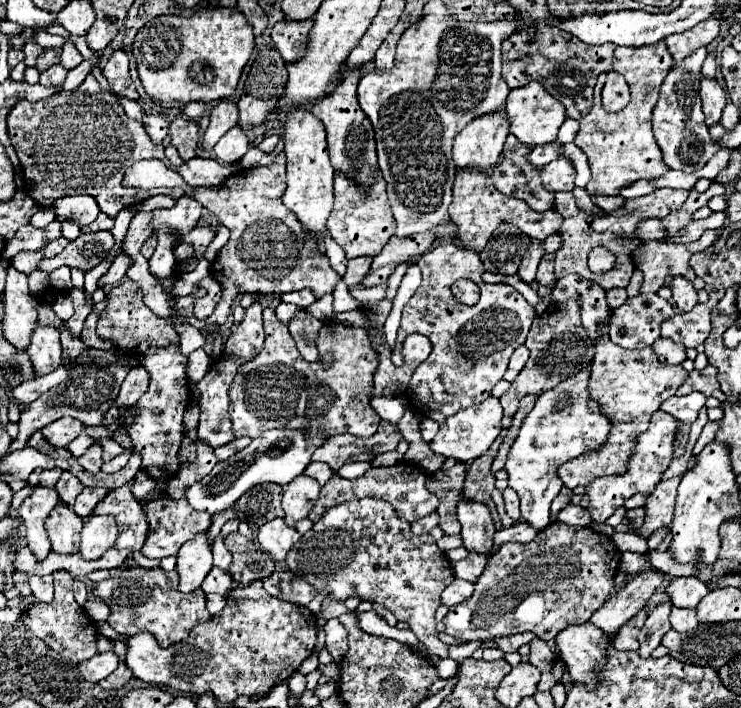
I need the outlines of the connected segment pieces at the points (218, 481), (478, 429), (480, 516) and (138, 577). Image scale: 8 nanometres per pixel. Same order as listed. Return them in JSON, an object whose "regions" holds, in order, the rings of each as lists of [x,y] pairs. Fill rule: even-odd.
{"regions":[[[[267,430],[267,432],[263,432],[263,436],[251,440],[251,444],[247,448],[239,450],[229,460],[217,462],[215,468],[211,470],[211,474],[207,474],[205,478],[201,478],[193,486],[189,486],[187,502],[191,508],[203,510],[203,512],[209,512],[211,516],[215,516],[219,512],[229,510],[249,488],[253,488],[257,484],[271,482],[271,484],[285,486],[293,478],[303,474],[303,470],[311,462],[311,454],[313,454],[315,446],[319,446],[325,440],[327,438],[321,438],[321,434],[303,436],[301,432],[293,432],[293,430]]],[[[489,396],[485,402],[481,402],[479,406],[469,406],[465,410],[459,410],[455,416],[451,416],[437,432],[437,436],[431,440],[431,448],[433,452],[441,454],[441,456],[451,456],[459,462],[467,462],[467,460],[475,460],[481,454],[485,454],[489,450],[489,446],[493,444],[493,440],[499,436],[501,432],[501,418],[503,418],[503,408],[499,404],[499,398]]],[[[461,498],[457,504],[457,518],[461,522],[463,546],[469,552],[481,552],[491,556],[495,526],[489,508],[481,502]]],[[[135,566],[129,572],[121,572],[115,578],[103,580],[95,584],[93,594],[95,596],[111,596],[111,616],[107,618],[107,624],[125,636],[151,632],[161,648],[169,648],[171,644],[177,644],[189,636],[189,632],[211,618],[207,610],[205,592],[201,588],[183,594],[177,590],[179,576],[173,572],[165,572],[161,568],[145,570],[141,566]]]]}

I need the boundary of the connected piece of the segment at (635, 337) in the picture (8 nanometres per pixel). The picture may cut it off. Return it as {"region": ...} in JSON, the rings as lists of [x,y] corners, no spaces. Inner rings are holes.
{"region":[[[639,294],[613,310],[609,338],[623,348],[645,348],[659,338],[661,324],[675,316],[671,302],[657,294]]]}

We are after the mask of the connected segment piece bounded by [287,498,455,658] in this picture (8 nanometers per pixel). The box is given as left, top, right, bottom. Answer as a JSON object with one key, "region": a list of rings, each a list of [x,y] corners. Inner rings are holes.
{"region":[[[361,498],[343,502],[327,510],[319,522],[293,546],[287,558],[287,566],[293,574],[305,578],[317,592],[329,592],[335,600],[345,602],[351,596],[359,596],[365,602],[381,604],[395,614],[399,622],[407,622],[417,634],[427,654],[447,658],[447,644],[435,636],[435,610],[441,606],[441,592],[453,582],[453,570],[447,556],[437,548],[431,534],[415,536],[407,522],[401,522],[387,502],[377,498]]]}

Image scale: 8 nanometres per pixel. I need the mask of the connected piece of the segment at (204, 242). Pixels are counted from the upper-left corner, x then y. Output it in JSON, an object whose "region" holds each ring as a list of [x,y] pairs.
{"region":[[[196,226],[185,238],[181,238],[179,242],[191,244],[191,246],[195,248],[195,258],[201,260],[203,254],[205,254],[205,250],[207,250],[207,246],[209,246],[209,242],[211,242],[213,238],[215,238],[215,232],[213,232],[209,226]]]}

